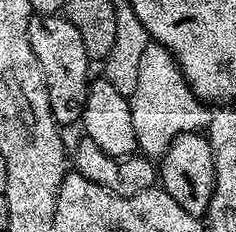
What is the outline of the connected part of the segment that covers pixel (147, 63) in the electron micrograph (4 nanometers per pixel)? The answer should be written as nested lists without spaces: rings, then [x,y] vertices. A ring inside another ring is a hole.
[[[149,43],[146,51],[142,51],[138,87],[134,87],[134,95],[130,98],[130,119],[134,119],[137,150],[149,159],[159,159],[178,135],[207,130],[212,115],[213,110],[194,95],[175,57],[166,47]]]

